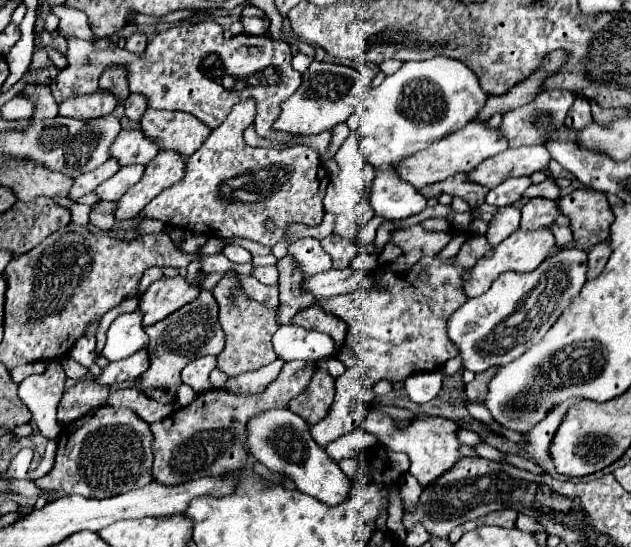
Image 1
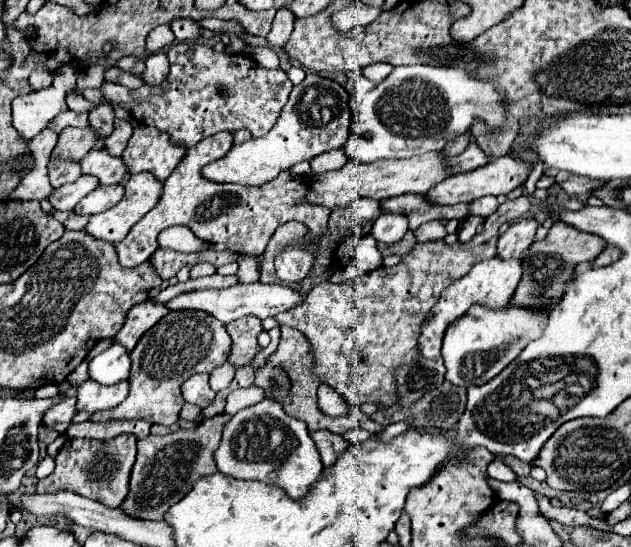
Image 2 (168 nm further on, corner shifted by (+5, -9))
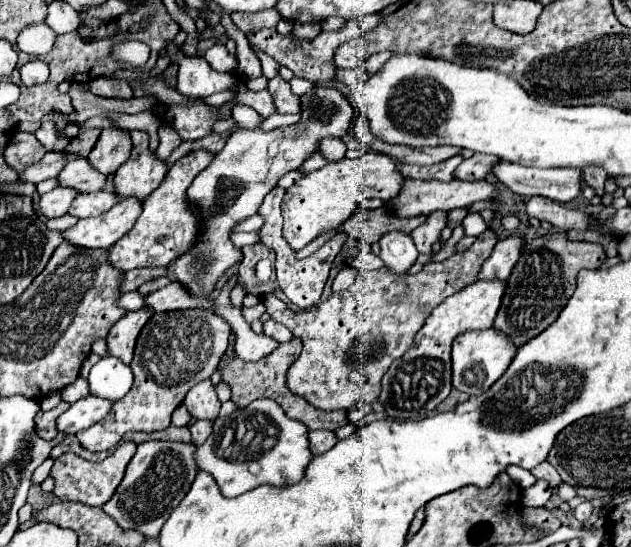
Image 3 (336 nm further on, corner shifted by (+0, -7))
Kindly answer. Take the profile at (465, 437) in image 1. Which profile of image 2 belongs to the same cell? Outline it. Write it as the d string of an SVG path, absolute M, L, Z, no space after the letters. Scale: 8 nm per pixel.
M494 459L493 463L487 467L487 473L489 473L489 477L499 479L499 481L515 481L515 477L517 477L503 461L498 459Z

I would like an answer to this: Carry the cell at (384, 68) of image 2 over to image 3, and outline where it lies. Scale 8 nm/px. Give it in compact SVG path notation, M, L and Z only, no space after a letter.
M380 51L380 53L374 53L372 57L368 57L368 61L364 63L364 67L366 67L366 73L376 73L388 59L390 59L390 55L392 53L388 53L388 51Z

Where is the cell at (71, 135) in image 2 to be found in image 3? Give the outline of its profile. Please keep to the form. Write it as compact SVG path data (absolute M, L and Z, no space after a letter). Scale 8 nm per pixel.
M52 151L52 153L46 153L46 155L44 155L38 163L34 163L32 167L26 167L24 171L20 171L20 173L18 173L18 179L20 179L20 181L26 181L26 183L38 185L38 183L44 181L44 179L56 177L64 165L66 165L66 155L60 153L60 151Z

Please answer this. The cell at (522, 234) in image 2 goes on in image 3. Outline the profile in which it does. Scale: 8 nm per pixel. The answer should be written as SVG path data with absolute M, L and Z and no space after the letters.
M510 235L506 239L500 239L492 251L492 255L484 261L480 273L478 273L478 279L498 279L498 281L504 281L508 279L508 275L512 273L516 261L520 259L520 253L522 253L522 237L518 235Z

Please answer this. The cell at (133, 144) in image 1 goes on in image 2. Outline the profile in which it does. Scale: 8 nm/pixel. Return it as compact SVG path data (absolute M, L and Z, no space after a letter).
M91 149L83 159L81 159L81 171L83 175L95 175L99 177L101 185L115 185L121 183L125 175L129 175L127 165L123 163L121 157L107 155L107 149Z

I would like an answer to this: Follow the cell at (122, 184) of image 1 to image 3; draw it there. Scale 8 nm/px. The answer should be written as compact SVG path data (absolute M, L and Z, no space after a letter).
M108 191L82 193L82 195L76 195L76 201L72 201L68 213L78 217L78 219L98 217L98 215L106 213L116 203L118 203L118 195L116 193L108 193Z

